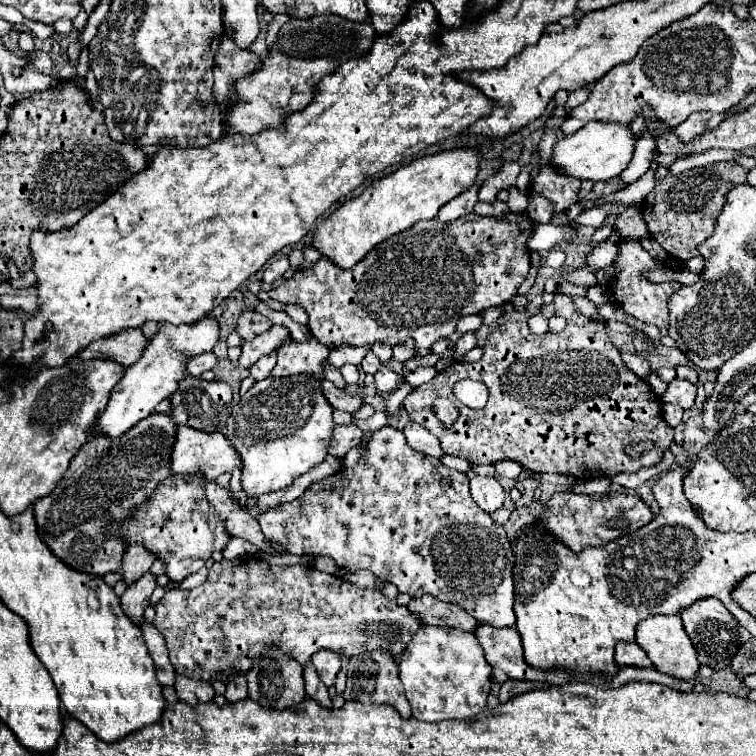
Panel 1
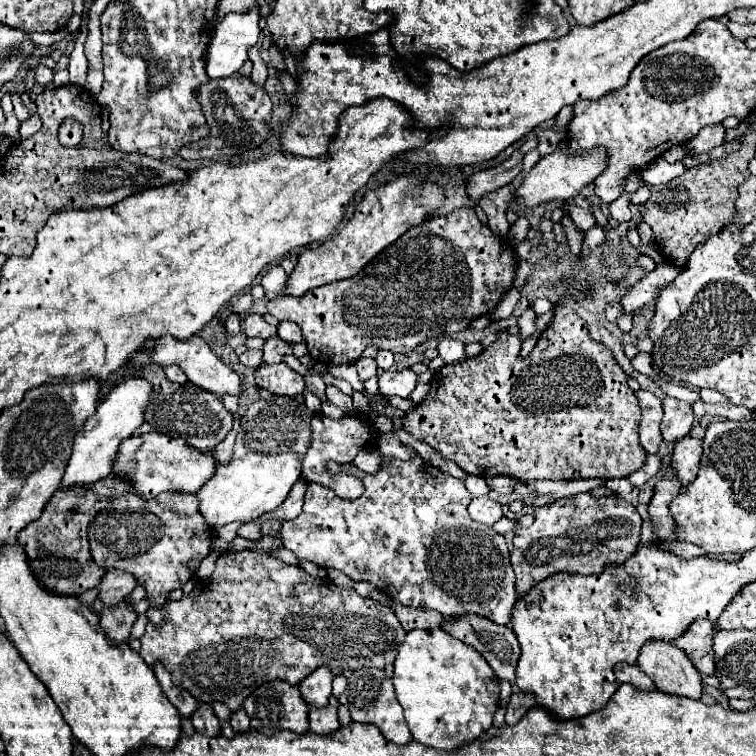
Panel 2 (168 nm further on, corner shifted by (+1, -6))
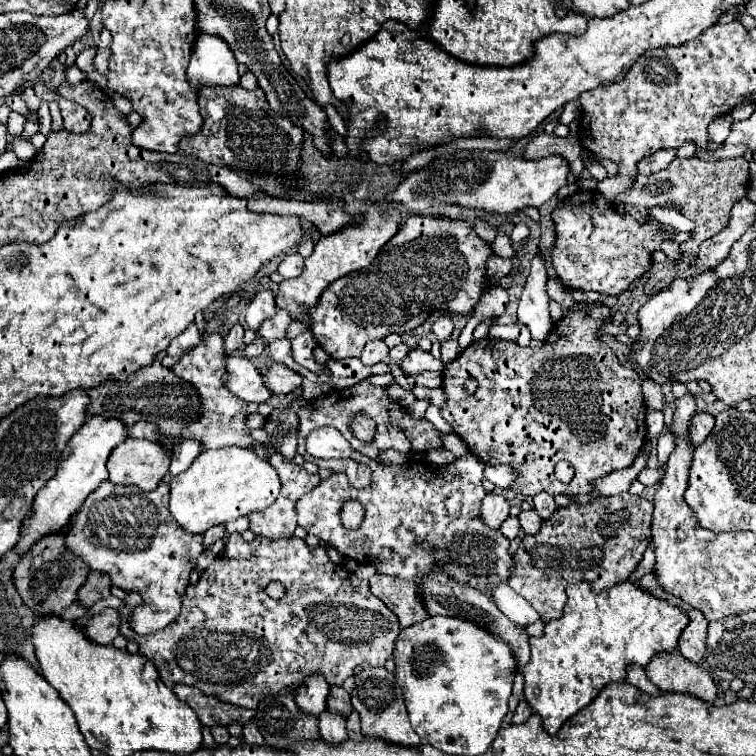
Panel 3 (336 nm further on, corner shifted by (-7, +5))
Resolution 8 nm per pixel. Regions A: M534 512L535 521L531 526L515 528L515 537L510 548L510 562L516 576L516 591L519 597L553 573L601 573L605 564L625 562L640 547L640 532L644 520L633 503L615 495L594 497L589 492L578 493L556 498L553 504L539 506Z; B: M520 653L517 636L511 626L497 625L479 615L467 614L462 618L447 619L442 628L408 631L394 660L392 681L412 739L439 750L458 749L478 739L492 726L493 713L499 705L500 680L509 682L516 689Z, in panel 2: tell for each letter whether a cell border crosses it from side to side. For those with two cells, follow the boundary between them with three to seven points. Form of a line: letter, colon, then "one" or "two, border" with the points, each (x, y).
A: one
B: two, border (441, 628), (462, 642), (472, 646), (486, 661), (499, 680)

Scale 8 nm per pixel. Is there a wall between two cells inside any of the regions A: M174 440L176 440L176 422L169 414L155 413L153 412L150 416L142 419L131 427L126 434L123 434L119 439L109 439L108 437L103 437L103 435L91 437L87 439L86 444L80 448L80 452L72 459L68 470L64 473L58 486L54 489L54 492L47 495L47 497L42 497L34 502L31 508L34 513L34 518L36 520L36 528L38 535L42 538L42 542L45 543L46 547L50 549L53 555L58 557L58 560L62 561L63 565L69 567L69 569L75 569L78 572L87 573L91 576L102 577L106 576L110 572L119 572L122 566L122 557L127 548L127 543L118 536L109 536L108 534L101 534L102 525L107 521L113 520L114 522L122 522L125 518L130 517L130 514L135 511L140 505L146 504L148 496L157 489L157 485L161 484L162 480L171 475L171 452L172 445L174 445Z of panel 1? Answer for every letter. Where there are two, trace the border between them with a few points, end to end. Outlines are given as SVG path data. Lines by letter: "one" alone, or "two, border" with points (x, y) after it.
A: one

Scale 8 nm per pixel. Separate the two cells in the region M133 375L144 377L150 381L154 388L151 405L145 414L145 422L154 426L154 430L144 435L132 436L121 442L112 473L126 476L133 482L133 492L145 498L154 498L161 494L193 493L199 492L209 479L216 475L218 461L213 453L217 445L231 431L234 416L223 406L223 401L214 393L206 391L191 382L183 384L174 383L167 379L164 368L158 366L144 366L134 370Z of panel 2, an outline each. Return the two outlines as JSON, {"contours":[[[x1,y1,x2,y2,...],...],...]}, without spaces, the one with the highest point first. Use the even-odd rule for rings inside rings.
{"contours":[[[144,366,134,370,133,375,144,377,154,388,151,405,145,414,145,422,154,426,154,430,185,442,196,449,213,453,217,445,231,431,234,416,223,406,223,401,214,393,206,391,191,382,174,383,167,379,164,368]],[[153,430,121,442,112,473,132,480,134,493,154,498,161,494,196,494,216,475,218,464,214,453,196,449,187,444,185,439]]]}

